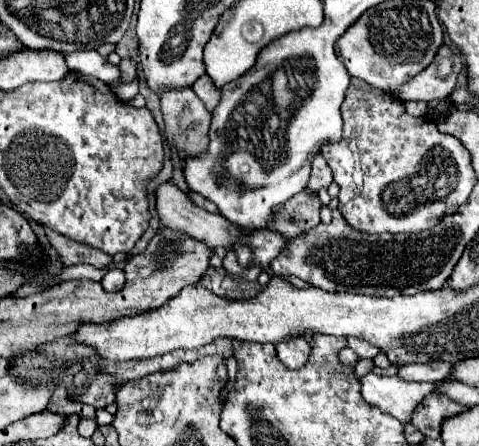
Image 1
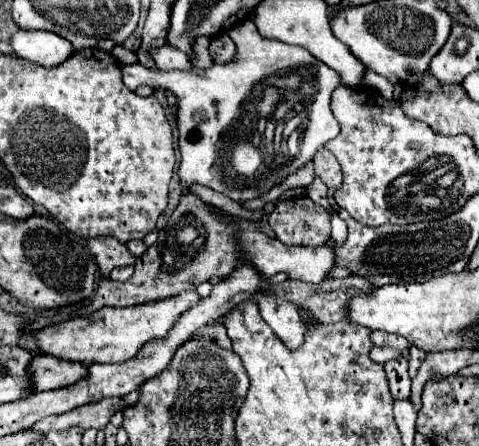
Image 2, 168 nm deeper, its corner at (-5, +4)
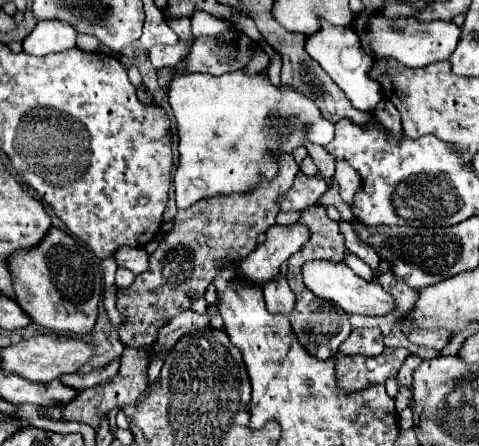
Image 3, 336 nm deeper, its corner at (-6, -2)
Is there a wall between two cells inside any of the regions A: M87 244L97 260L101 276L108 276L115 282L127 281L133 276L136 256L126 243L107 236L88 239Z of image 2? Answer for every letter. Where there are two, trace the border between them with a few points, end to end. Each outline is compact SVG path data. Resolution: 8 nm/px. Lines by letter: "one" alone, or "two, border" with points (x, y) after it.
A: two, border (133, 266), (131, 264), (116, 266), (109, 275)

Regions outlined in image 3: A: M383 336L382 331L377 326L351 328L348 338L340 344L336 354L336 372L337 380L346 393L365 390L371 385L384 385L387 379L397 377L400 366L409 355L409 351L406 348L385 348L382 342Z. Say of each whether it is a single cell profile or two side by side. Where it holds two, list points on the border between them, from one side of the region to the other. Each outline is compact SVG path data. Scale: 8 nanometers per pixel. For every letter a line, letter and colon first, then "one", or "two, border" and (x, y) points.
A: two, border (385, 348), (376, 355), (338, 353)

